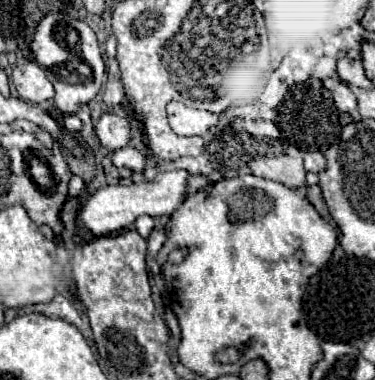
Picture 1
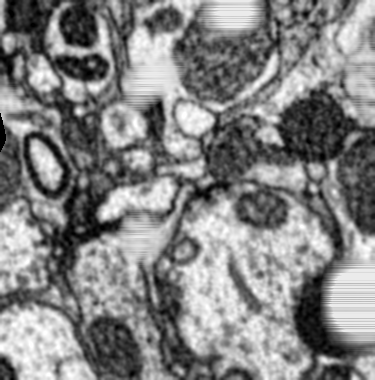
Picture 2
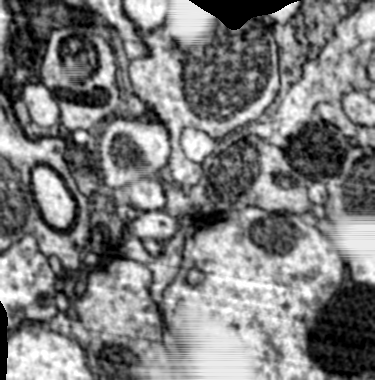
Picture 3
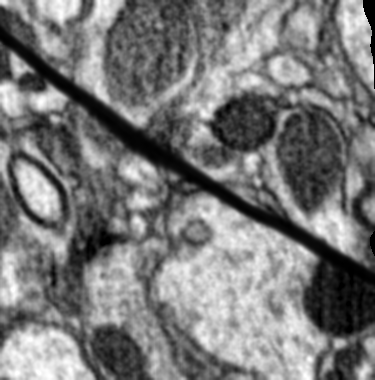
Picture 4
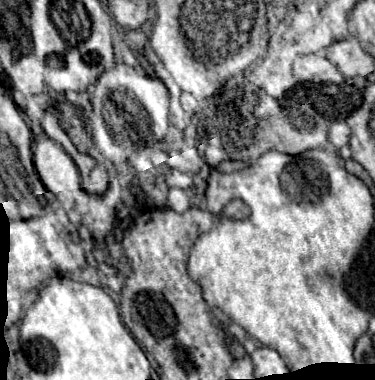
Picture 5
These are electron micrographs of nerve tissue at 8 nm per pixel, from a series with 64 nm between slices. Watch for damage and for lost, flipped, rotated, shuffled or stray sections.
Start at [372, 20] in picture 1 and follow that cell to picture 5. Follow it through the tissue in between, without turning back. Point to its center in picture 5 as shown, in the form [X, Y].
[367, 20]

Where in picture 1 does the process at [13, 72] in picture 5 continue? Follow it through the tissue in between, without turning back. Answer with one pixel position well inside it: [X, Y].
[33, 87]

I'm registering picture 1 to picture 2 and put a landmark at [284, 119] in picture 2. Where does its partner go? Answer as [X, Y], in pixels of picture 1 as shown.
[276, 112]

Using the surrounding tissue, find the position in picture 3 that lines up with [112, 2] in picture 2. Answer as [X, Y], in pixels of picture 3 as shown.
[113, 31]

